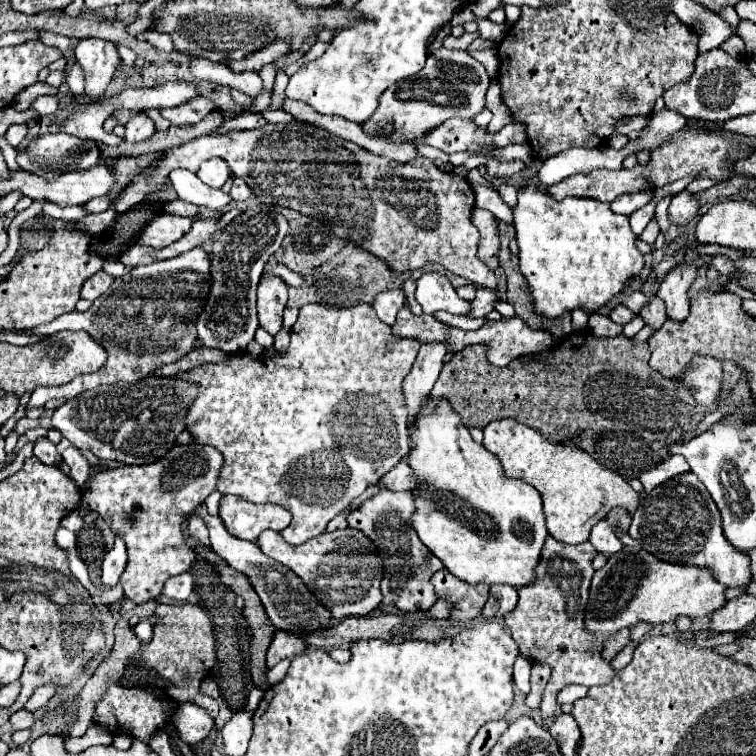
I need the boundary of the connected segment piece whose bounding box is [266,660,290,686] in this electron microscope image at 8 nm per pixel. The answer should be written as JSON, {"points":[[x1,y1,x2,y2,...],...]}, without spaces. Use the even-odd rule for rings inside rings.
{"points":[[282,660,282,662,278,662,274,668,270,668,270,670,266,672,268,684,270,684,270,686,274,686,274,684,282,682,282,680,284,680,284,676,286,676,288,666,290,666,290,660]]}

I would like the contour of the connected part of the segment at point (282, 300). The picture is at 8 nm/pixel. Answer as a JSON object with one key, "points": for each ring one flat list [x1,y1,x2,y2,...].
{"points":[[264,274,258,286,258,318,260,326,272,336,276,336,276,332,282,328,282,312,286,308,286,300,288,288,282,278]]}

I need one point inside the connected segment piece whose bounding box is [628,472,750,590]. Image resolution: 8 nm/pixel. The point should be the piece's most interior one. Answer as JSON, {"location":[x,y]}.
{"location":[678,522]}

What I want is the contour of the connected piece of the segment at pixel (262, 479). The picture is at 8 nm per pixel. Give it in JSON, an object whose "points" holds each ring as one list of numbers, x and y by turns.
{"points":[[316,304,302,306,296,324,290,330,290,346,284,354,276,354,272,350,260,354,258,358,248,352,226,354,226,360,222,364,200,364,188,372,180,372,174,376,178,380,198,384,200,388,186,414,186,430,192,434,196,444,214,446,224,456,224,466,218,478,218,490,222,494,236,494,248,502,272,502,286,508,292,514,292,522,280,534,290,544,304,544,312,536,322,534,328,522,336,514,340,514,356,496,360,496,368,486,376,484,388,470,392,470,408,454,410,442,408,442,408,430,406,430,406,406,404,406,404,394,402,394,402,380,414,364,418,348,420,348,418,340,408,340,408,338,398,340,396,336,392,336,390,326,378,320,372,306,360,304,352,308,342,308,342,310,316,306]]}

